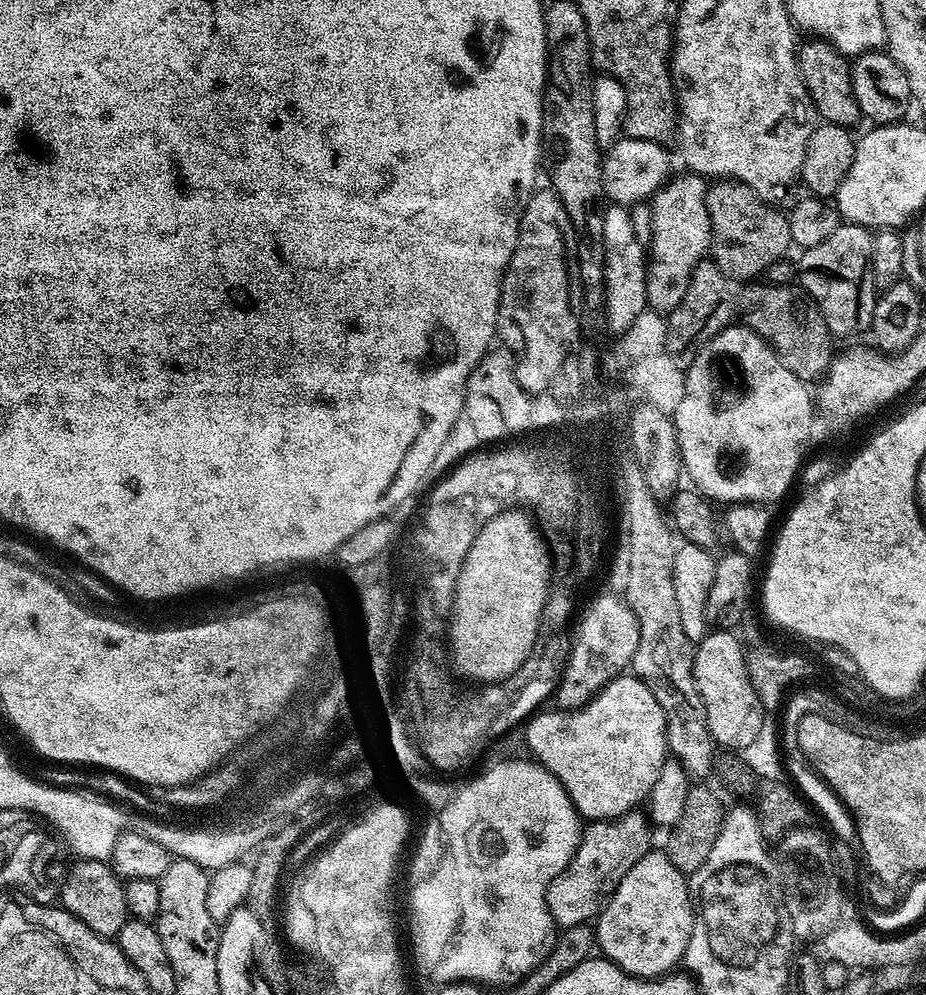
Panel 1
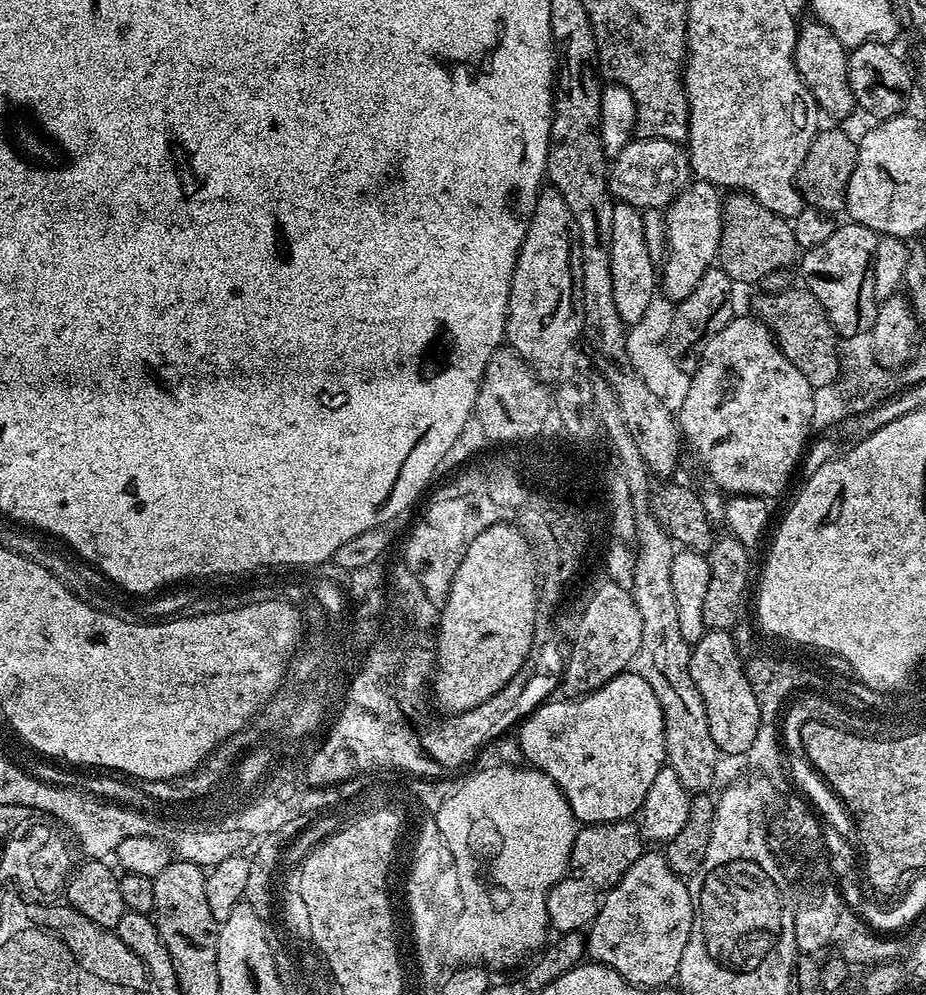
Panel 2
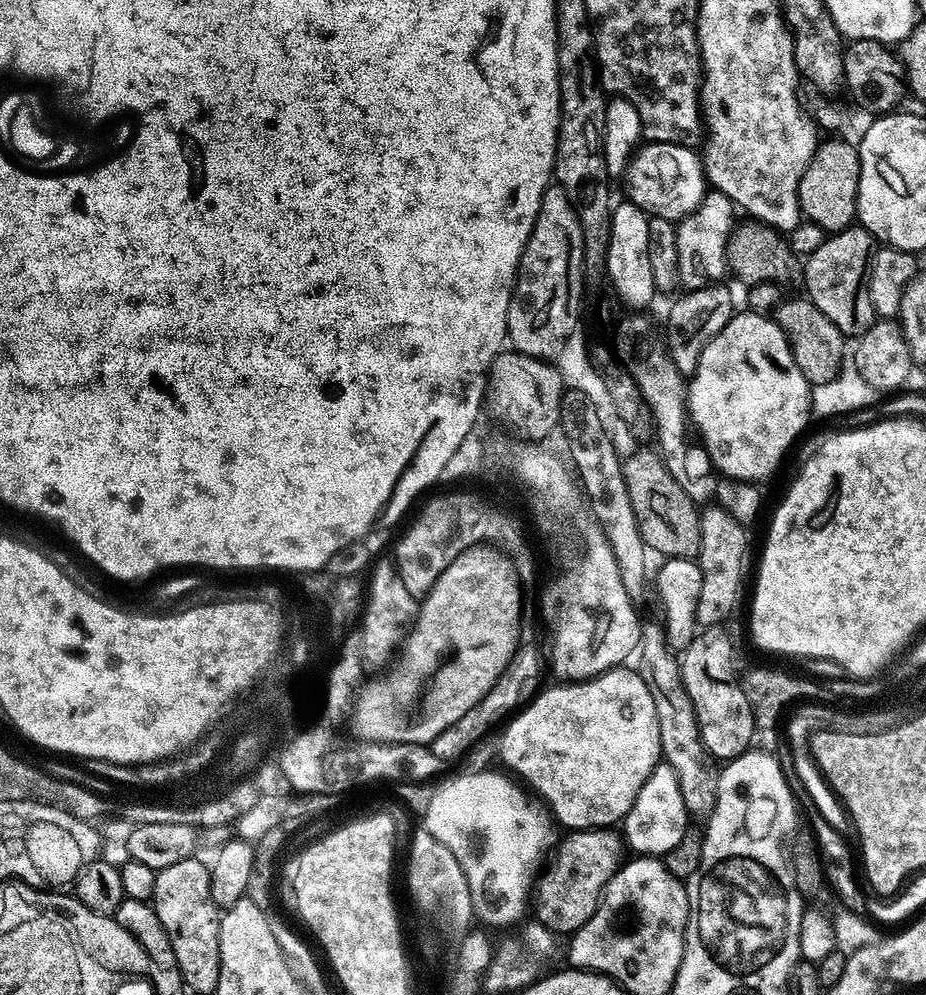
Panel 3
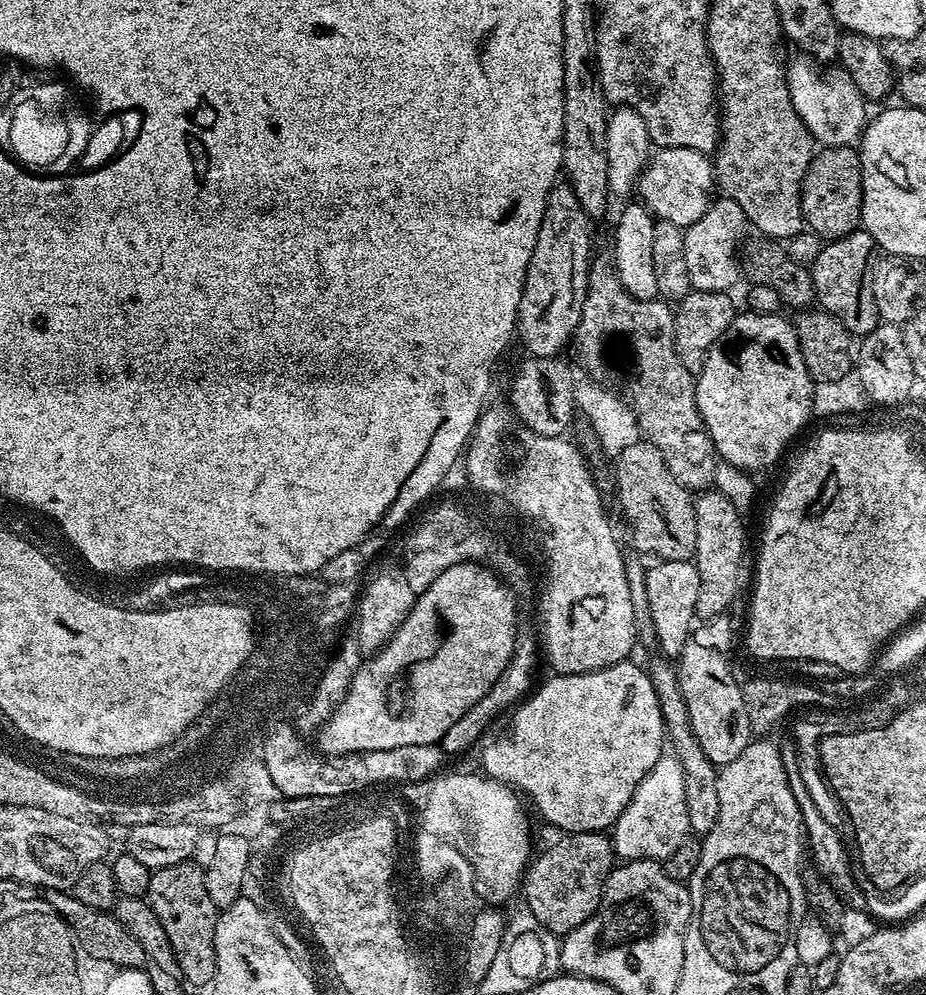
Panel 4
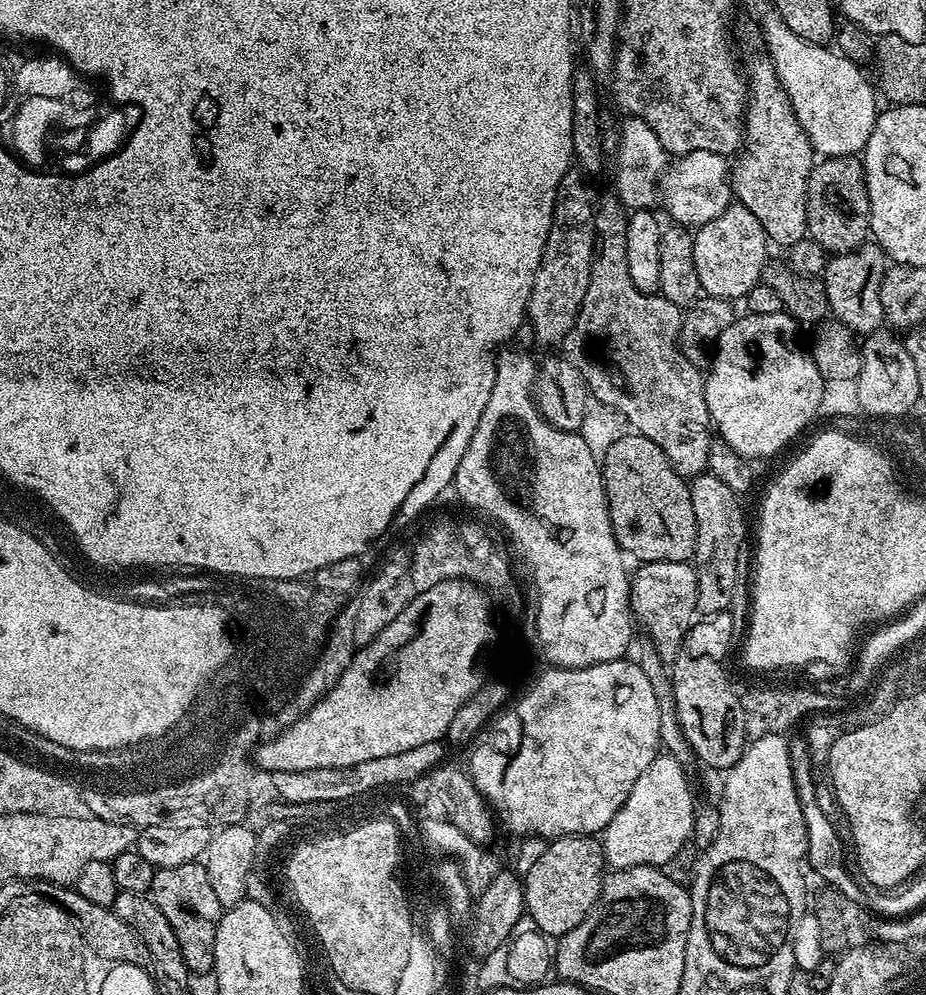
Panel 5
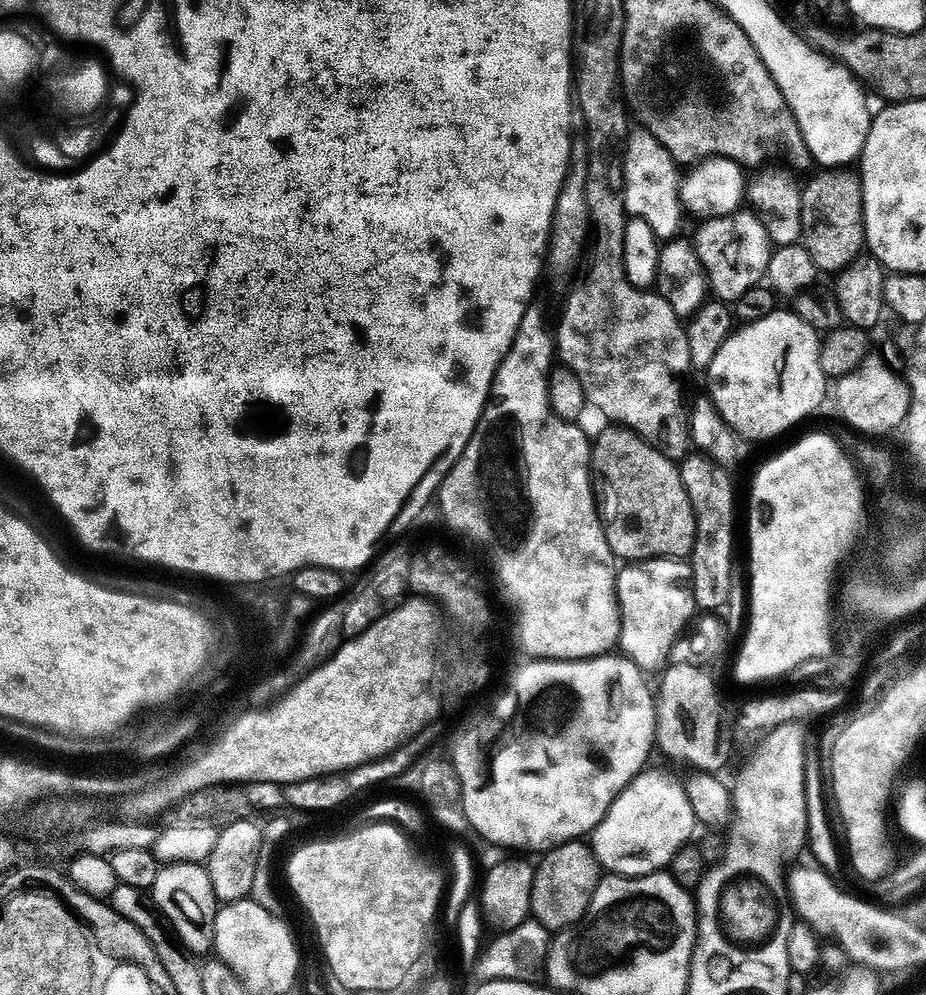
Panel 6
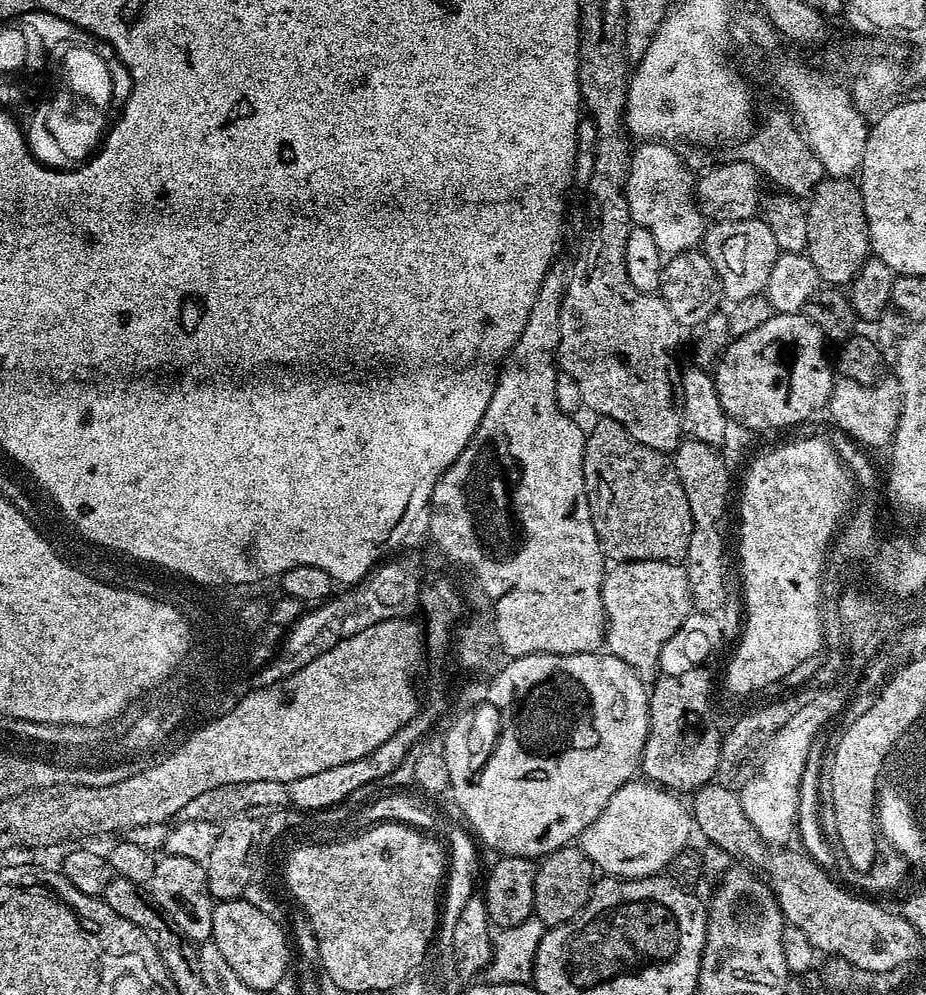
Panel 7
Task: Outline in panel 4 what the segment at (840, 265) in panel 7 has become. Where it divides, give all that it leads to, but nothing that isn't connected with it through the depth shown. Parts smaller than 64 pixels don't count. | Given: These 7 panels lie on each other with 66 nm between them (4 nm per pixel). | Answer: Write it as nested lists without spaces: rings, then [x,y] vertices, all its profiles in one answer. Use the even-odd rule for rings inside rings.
[[[846,144],[837,148],[821,147],[812,157],[808,173],[804,175],[804,188],[800,191],[805,225],[825,241],[837,240],[861,227],[863,206],[859,151]]]

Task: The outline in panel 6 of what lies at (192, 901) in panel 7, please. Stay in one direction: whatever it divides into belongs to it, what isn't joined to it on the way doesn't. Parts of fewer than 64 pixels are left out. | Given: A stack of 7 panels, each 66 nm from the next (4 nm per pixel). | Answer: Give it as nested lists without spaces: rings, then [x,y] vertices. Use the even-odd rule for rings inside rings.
[[[203,863],[165,864],[160,867],[158,878],[154,878],[154,886],[150,889],[150,899],[168,927],[175,932],[177,940],[183,944],[185,952],[197,954],[213,951],[218,901],[214,886],[210,886],[207,867]]]

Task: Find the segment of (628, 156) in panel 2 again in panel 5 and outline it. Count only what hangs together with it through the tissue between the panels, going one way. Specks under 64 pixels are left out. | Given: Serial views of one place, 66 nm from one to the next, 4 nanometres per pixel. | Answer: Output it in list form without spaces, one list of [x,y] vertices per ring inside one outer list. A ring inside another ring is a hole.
[[[694,150],[673,159],[662,177],[662,204],[663,200],[665,210],[676,219],[673,221],[689,230],[718,218],[734,200],[729,161],[718,154],[710,154],[710,150]]]

